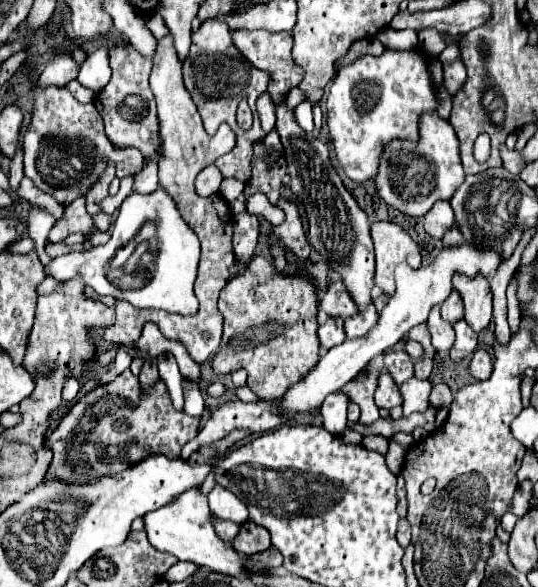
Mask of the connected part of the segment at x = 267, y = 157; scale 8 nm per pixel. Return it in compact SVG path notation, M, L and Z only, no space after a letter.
M271 130L261 142L253 144L253 162L251 162L251 180L245 186L244 194L248 198L263 192L271 204L277 204L283 178L287 176L287 162L283 144L277 130Z

